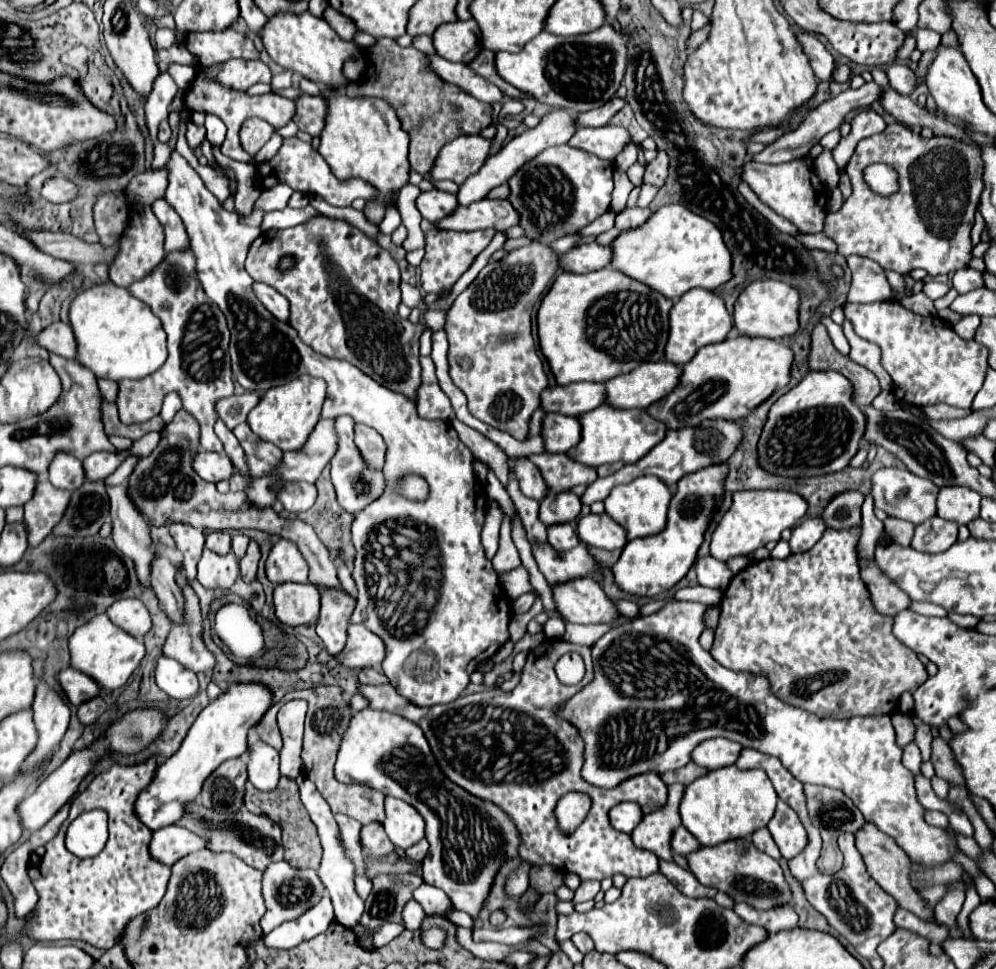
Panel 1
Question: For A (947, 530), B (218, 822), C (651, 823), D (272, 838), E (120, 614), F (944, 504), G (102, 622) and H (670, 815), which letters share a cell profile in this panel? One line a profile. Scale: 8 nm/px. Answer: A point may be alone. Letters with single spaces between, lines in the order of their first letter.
A
B D
C H
E
F
G

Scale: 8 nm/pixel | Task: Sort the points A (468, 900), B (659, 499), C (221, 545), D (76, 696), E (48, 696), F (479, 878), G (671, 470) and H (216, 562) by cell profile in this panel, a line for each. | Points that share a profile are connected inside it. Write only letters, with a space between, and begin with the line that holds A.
A F
B
C
D
E
G
H

